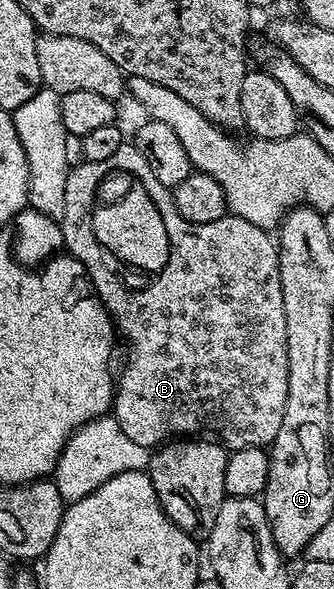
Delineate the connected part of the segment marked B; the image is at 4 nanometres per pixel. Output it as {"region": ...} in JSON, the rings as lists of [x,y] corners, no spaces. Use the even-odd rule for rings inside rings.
{"region":[[[125,143],[110,155],[102,163],[90,163],[81,161],[80,164],[71,166],[66,175],[66,192],[62,199],[62,211],[58,218],[58,224],[64,236],[64,249],[67,256],[82,266],[83,272],[88,274],[88,279],[92,283],[93,290],[100,302],[108,310],[108,316],[112,318],[112,324],[122,336],[128,340],[128,366],[124,370],[119,370],[118,380],[114,385],[114,396],[112,398],[111,416],[115,417],[118,427],[122,427],[123,433],[132,440],[133,443],[142,443],[149,451],[179,438],[181,435],[207,435],[215,439],[229,450],[235,451],[246,447],[258,447],[264,449],[274,443],[278,435],[278,427],[282,427],[282,415],[286,415],[286,383],[288,382],[288,360],[286,359],[286,307],[282,307],[282,279],[280,278],[280,250],[273,234],[262,227],[254,227],[241,217],[226,215],[222,219],[214,219],[214,223],[190,223],[178,215],[178,211],[172,202],[172,191],[169,186],[158,183],[154,179],[154,171],[150,171],[148,164],[142,159],[142,151],[138,151],[135,144]],[[123,165],[137,165],[140,177],[139,184],[144,186],[145,191],[154,199],[158,211],[162,215],[162,223],[166,223],[168,232],[168,242],[170,251],[168,252],[168,262],[161,273],[155,274],[152,281],[145,289],[124,289],[124,285],[112,274],[112,269],[100,257],[92,257],[94,250],[94,238],[92,235],[92,210],[94,202],[97,200],[96,188],[100,185],[100,180],[107,173],[112,173],[115,169],[120,169]]]}

